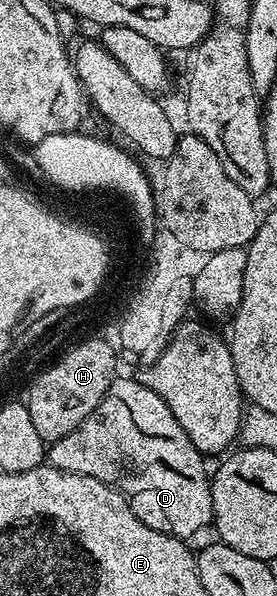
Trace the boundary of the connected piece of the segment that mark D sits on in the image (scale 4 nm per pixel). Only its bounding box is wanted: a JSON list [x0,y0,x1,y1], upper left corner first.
[46,378,212,537]

